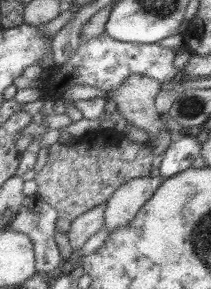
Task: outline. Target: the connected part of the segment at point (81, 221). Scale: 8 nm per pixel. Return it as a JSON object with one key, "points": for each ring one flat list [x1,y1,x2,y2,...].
{"points":[[102,203,90,208,77,216,67,232,68,244,75,251,80,249,84,242,104,226,104,209,106,204]]}

